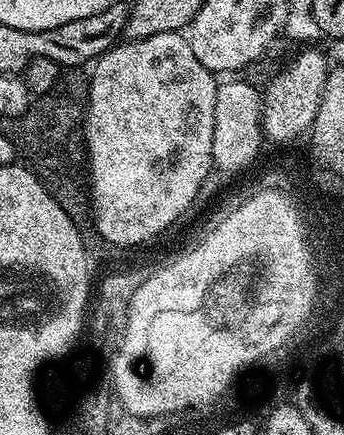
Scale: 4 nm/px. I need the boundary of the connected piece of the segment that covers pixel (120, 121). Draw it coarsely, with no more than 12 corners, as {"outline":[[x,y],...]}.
{"outline":[[183,32],[89,74],[100,229],[140,241],[200,183],[217,76]]}

